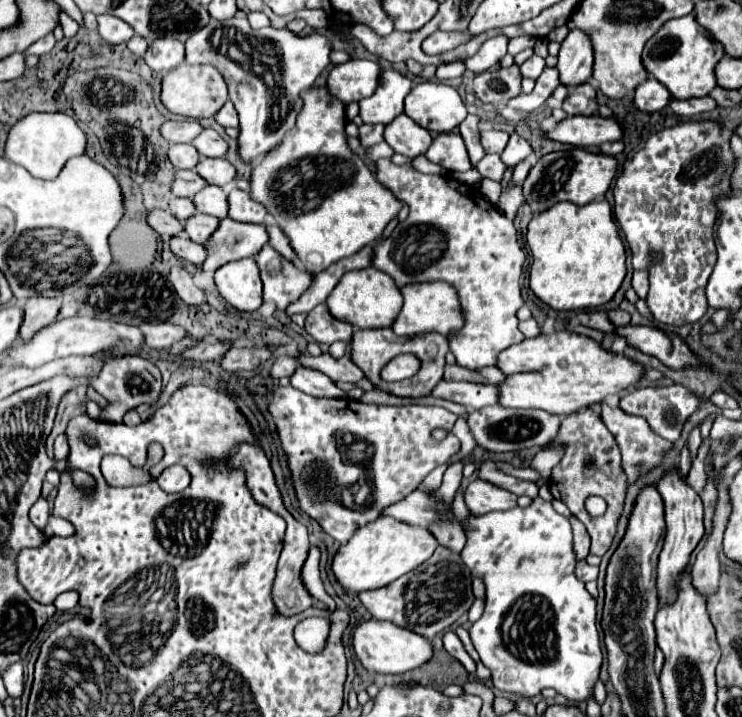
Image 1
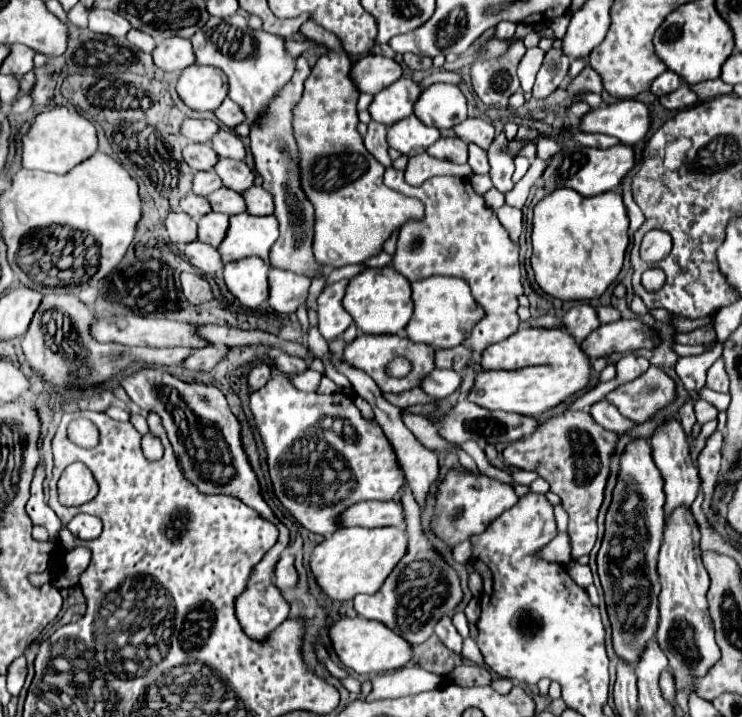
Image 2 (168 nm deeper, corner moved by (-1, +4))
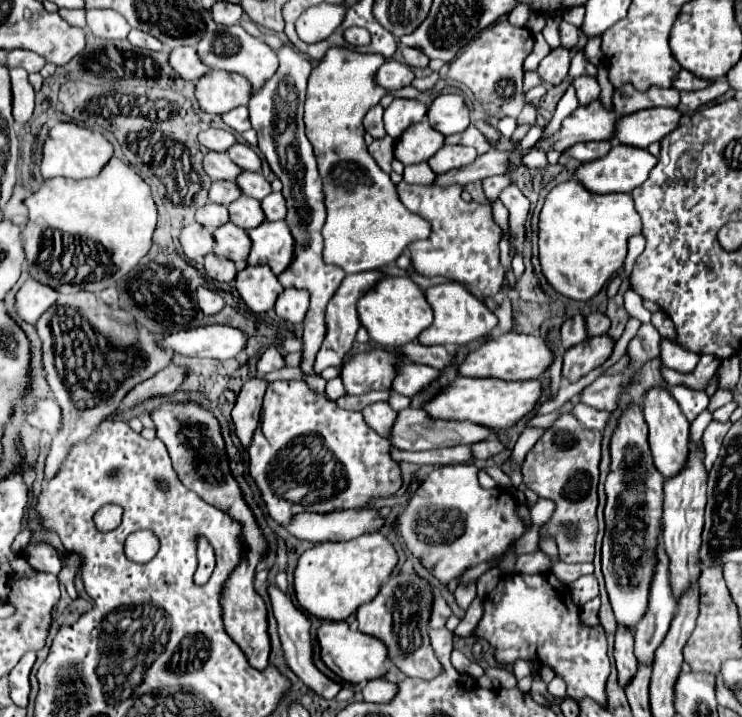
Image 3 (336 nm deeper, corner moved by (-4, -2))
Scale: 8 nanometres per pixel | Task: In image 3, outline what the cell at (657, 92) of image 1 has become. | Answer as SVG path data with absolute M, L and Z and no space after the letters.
M683 69L677 79L673 81L673 87L679 91L697 91L697 89L705 89L707 85L711 85L709 79L701 79L693 73L687 73L687 69Z

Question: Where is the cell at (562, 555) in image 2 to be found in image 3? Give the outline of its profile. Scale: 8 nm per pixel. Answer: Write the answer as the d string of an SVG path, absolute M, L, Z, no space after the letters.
M531 553L531 555L521 555L517 559L517 571L519 573L545 573L551 567L551 559L543 553Z

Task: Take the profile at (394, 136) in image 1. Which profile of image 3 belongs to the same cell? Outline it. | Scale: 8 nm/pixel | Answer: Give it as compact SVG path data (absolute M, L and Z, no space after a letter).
M427 121L411 125L395 143L395 157L403 165L423 163L443 147L443 135Z

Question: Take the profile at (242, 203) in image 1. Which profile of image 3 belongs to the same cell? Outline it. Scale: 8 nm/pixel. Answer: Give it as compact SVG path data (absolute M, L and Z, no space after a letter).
M271 193L269 197L265 197L261 201L261 207L267 215L267 221L279 221L279 219L285 219L287 215L287 203L281 193Z

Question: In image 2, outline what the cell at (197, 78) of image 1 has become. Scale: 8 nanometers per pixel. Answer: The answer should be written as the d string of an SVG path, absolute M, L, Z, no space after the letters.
M194 63L180 73L176 91L190 109L216 111L228 95L228 79L222 69Z

